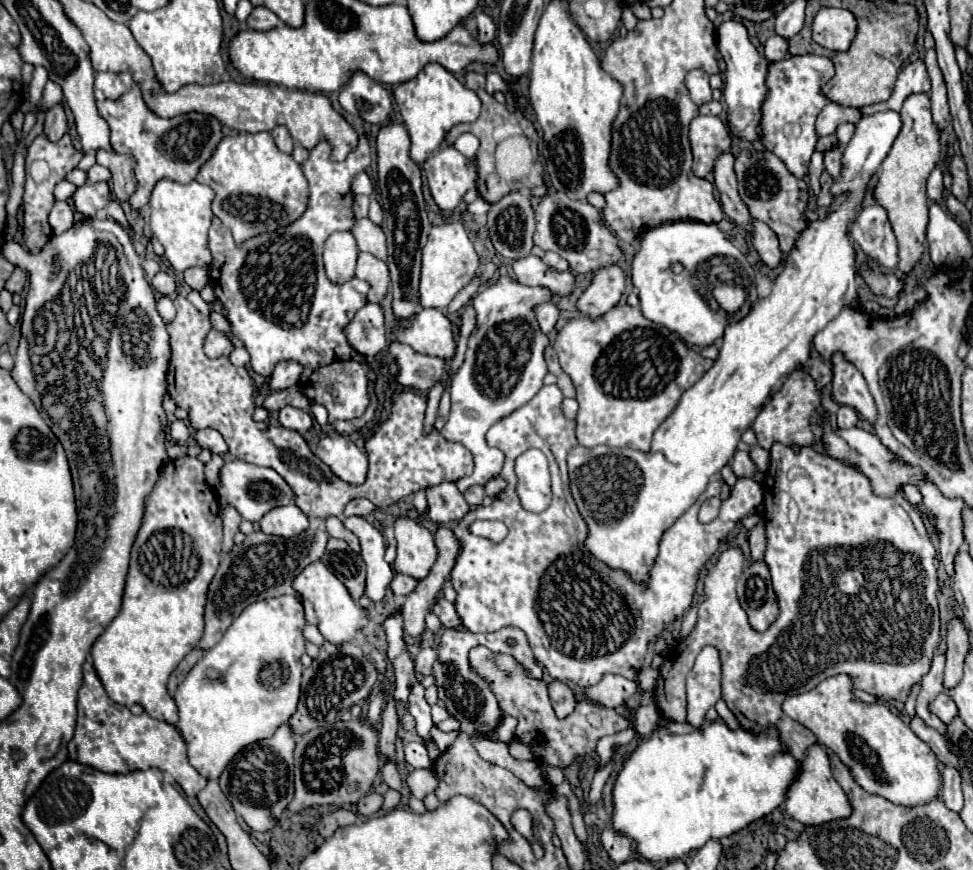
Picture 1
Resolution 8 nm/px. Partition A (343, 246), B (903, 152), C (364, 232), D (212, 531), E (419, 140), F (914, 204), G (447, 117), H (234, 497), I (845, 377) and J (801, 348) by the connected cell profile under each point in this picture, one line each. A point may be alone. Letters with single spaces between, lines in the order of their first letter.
A
B F
C
D
E G
H
I
J

